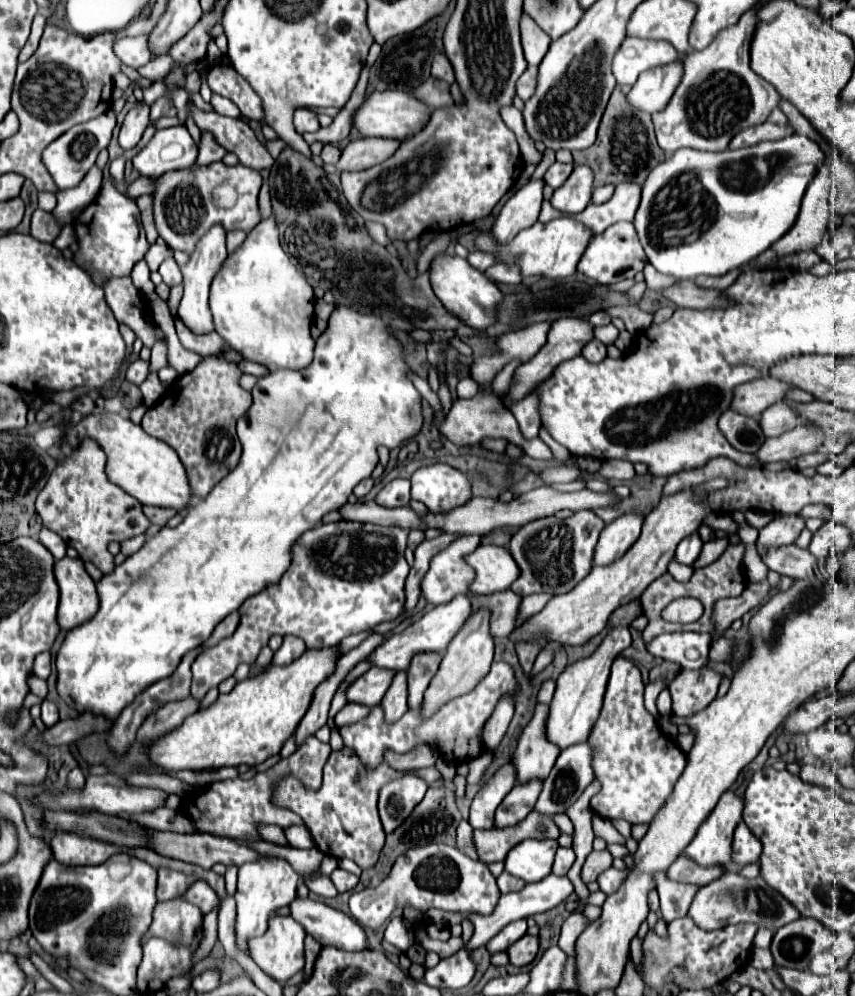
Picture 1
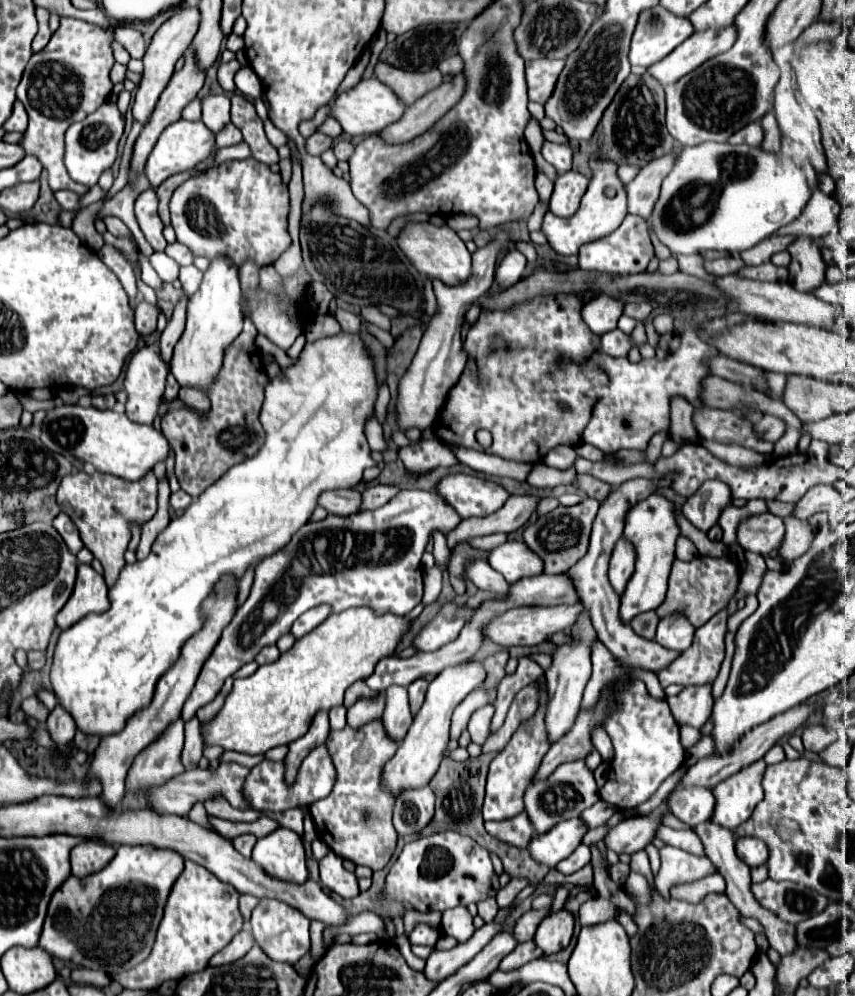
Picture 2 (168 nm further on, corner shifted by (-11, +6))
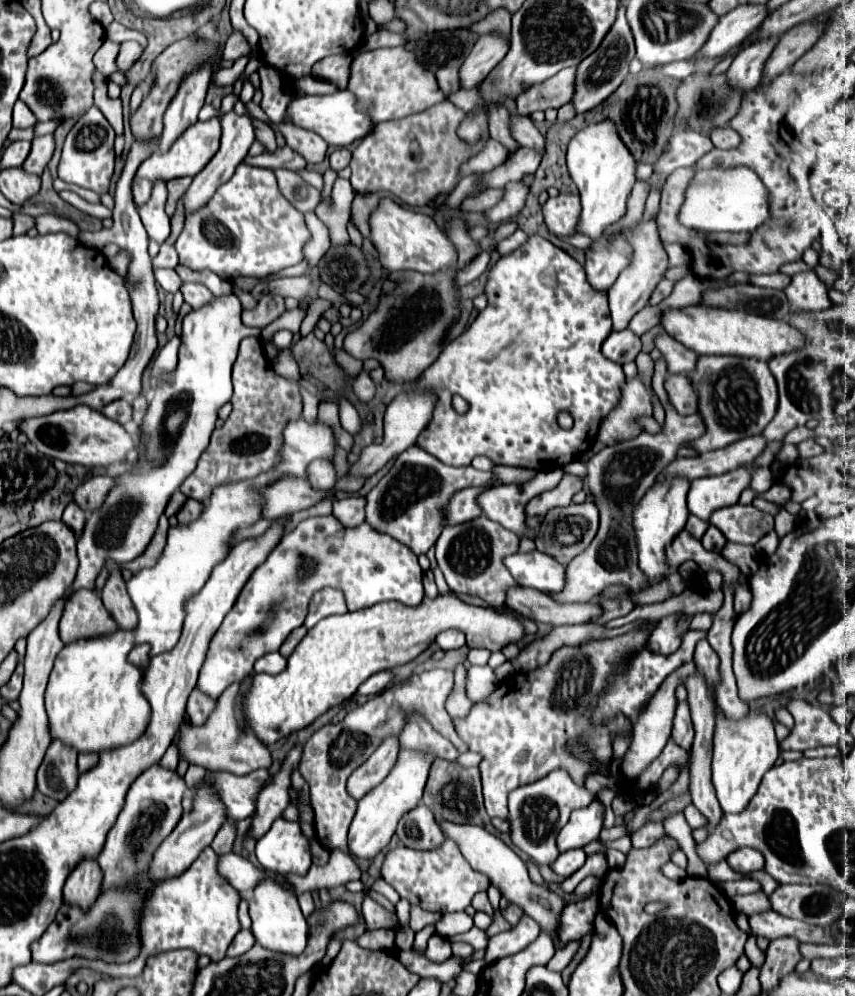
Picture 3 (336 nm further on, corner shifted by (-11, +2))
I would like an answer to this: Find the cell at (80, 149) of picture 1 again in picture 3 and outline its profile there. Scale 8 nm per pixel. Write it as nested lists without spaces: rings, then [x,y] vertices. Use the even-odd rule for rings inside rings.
[[[91,107],[85,115],[77,119],[77,123],[71,127],[65,139],[61,161],[57,167],[57,177],[67,183],[75,183],[79,187],[91,189],[99,195],[107,193],[113,177],[113,165],[115,165],[113,139],[115,139],[115,131],[109,125],[109,121],[103,117],[103,113],[97,107]]]

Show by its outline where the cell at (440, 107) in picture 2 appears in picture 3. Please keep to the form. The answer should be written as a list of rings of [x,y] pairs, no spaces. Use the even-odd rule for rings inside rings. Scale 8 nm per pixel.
[[[499,33],[481,35],[477,39],[469,59],[465,59],[465,63],[459,69],[461,87],[463,89],[477,87],[489,75],[489,71],[493,71],[497,67],[497,63],[501,63],[501,59],[507,55],[509,47],[511,47],[509,39]]]

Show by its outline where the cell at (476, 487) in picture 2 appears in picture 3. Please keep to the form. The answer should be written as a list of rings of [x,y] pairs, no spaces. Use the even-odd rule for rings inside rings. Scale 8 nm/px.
[[[553,469],[553,471],[541,471],[535,479],[531,479],[529,483],[523,483],[523,485],[493,487],[479,497],[483,515],[501,523],[505,529],[517,533],[519,537],[535,539],[537,533],[531,527],[527,527],[527,523],[525,523],[525,519],[527,519],[525,505],[535,495],[557,487],[561,477],[563,477],[563,469]]]

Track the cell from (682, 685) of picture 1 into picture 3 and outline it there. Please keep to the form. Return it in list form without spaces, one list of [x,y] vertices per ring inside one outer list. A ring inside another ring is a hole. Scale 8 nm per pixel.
[[[687,701],[677,705],[677,713],[675,713],[675,719],[673,719],[671,739],[681,749],[685,749],[685,751],[691,749],[691,743],[693,743],[693,725],[691,725],[691,715],[689,715],[689,703]]]

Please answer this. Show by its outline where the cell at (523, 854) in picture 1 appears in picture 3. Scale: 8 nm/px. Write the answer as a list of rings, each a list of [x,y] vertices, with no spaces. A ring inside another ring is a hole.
[[[593,797],[593,801],[587,807],[575,809],[571,813],[569,823],[561,829],[557,837],[559,851],[583,847],[585,843],[599,837],[599,831],[603,829],[603,817],[605,817],[605,805]]]

